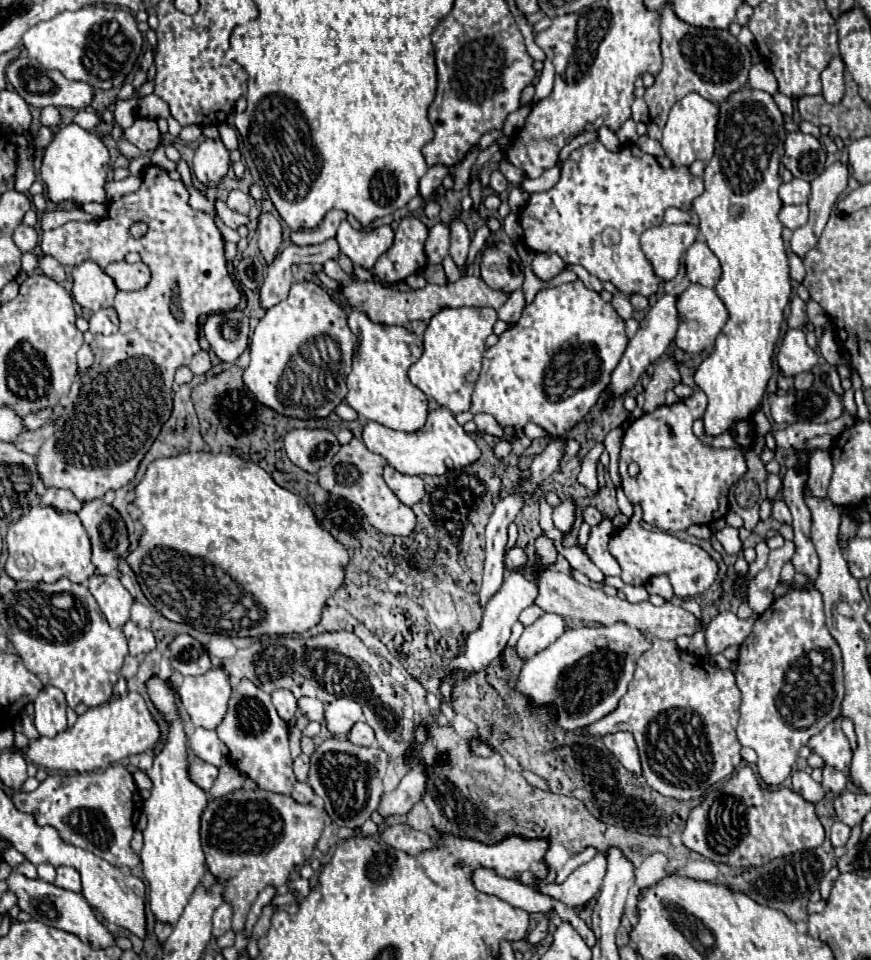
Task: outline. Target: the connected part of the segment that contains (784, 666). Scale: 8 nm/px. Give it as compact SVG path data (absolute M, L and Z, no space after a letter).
M790 468L784 476L784 500L792 512L792 528L794 528L794 544L796 554L791 559L796 572L808 578L806 590L792 590L772 602L772 606L758 616L752 626L750 636L740 646L738 666L736 666L736 684L742 692L742 706L740 706L740 720L738 720L738 740L742 746L750 746L758 754L758 774L768 786L780 786L788 776L798 758L798 750L818 734L826 724L836 720L840 714L840 702L844 698L844 678L842 678L842 658L840 646L832 638L824 622L824 608L822 596L814 588L814 580L818 576L818 556L811 540L810 510L804 502L804 480L806 472Z

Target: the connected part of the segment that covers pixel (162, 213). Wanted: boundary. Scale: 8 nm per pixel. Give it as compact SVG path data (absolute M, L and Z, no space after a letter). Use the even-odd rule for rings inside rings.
M146 166L146 168L142 170L142 186L140 186L140 190L138 190L138 192L132 192L132 194L128 194L128 196L124 196L124 198L120 198L118 202L110 202L110 204L108 204L108 216L102 218L100 222L66 222L64 226L60 226L60 228L56 228L56 230L48 230L48 232L42 234L42 240L40 240L42 252L48 254L48 256L54 256L62 266L78 266L78 264L82 264L82 262L86 262L86 260L96 262L98 266L106 266L108 262L122 260L128 252L138 252L140 258L142 258L142 262L150 268L150 274L152 274L150 284L144 286L144 288L140 288L138 292L118 292L118 294L116 294L116 298L114 298L114 312L116 312L116 316L118 316L118 320L120 320L118 332L112 334L112 336L108 336L108 338L106 338L106 336L96 336L94 342L90 344L90 346L92 346L92 352L94 352L94 364L92 364L90 368L86 368L86 370L80 370L80 372L76 374L74 382L72 382L72 388L70 388L70 394L68 394L70 404L72 404L72 414L70 414L70 410L68 410L68 414L62 414L62 416L56 420L52 436L46 438L46 440L42 442L40 452L38 452L38 456L36 456L36 470L38 470L38 474L42 476L42 482L44 482L46 488L66 488L66 490L70 490L80 502L90 502L90 500L102 498L108 490L118 490L118 488L126 486L126 484L134 478L140 460L144 458L144 454L148 452L148 448L150 448L152 442L156 440L156 436L158 436L162 424L170 418L170 412L172 412L172 382L174 382L174 372L176 372L176 368L188 366L190 360L192 360L192 354L196 354L196 350L200 350L200 346L198 346L198 316L200 316L200 312L212 312L212 314L216 314L216 312L228 312L228 310L234 310L234 308L238 306L238 302L240 302L240 292L238 292L238 288L236 288L236 284L234 284L234 280L230 278L228 268L226 268L224 238L222 238L220 230L216 228L214 218L212 218L210 214L202 212L202 210L194 210L194 208L188 204L188 198L190 198L190 194L188 194L186 186L184 186L182 182L172 180L164 168L160 168L160 166ZM138 220L144 222L144 224L148 226L148 230L146 230L144 236L134 238L134 236L130 234L130 226L132 226L134 222L138 222ZM174 308L182 314L180 318L174 316Z

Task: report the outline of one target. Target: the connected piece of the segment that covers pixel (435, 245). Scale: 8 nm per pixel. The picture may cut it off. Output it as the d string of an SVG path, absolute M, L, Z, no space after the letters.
M436 224L430 228L428 240L426 240L426 254L428 264L440 264L444 256L448 254L450 246L450 224Z

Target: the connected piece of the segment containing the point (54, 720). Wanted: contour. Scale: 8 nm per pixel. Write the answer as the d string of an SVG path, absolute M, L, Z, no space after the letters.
M46 686L40 690L36 702L36 716L34 716L34 724L38 728L38 732L42 736L54 738L56 734L66 730L66 698L64 694L54 688L54 686Z

